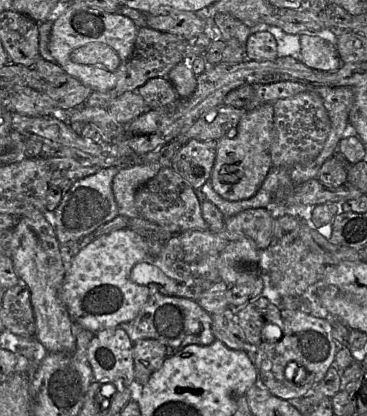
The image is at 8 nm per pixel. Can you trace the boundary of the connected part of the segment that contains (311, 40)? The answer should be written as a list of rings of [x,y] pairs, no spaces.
[[[300,35],[300,62],[305,66],[321,70],[336,71],[343,64],[335,44],[316,35]]]

